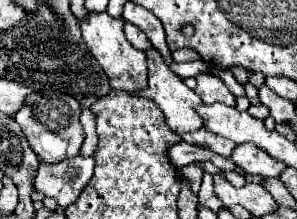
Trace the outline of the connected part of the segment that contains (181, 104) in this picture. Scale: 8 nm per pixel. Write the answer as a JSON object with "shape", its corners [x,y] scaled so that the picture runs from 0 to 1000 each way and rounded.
{"shape":[[[522,219],[495,228],[495,301],[502,301],[502,393],[488,411],[455,420],[455,429],[515,457],[549,502],[556,557],[562,557],[562,575],[589,612],[616,621],[630,603],[650,603],[650,594],[684,584],[684,539],[670,539],[670,521],[663,521],[663,484],[677,475],[677,447],[643,402],[630,402],[596,338],[582,338],[569,320],[569,301],[549,283],[549,256],[542,256],[535,228],[522,228]]]}

